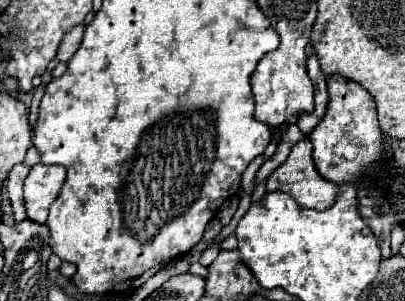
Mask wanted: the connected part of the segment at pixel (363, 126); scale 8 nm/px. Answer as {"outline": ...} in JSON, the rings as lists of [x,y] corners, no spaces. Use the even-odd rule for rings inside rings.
{"outline":[[[332,75],[328,79],[328,95],[330,101],[326,115],[308,135],[314,147],[312,159],[318,173],[328,181],[356,183],[358,175],[362,175],[362,169],[366,171],[366,167],[374,163],[374,159],[378,159],[378,151],[382,151],[382,131],[376,119],[376,103],[360,83],[344,79],[340,75]],[[338,145],[342,145],[342,151],[336,151]]]}

